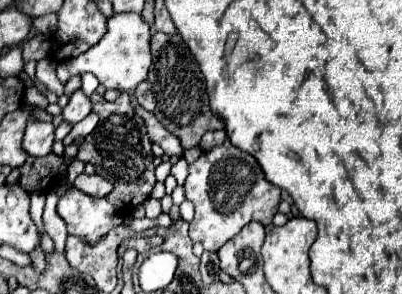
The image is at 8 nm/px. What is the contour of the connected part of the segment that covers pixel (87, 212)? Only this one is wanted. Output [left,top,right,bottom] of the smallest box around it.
[57,188,123,244]

